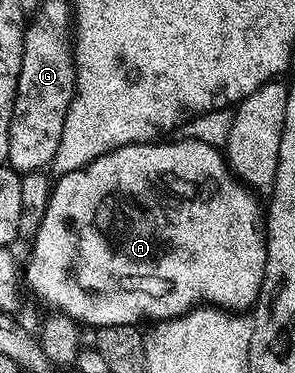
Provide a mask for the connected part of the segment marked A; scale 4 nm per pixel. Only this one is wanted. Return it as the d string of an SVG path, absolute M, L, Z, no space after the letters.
M177 139L177 144L164 144L165 142L149 142L147 144L127 144L121 148L115 148L112 152L107 152L104 156L100 156L94 162L87 164L85 168L74 170L70 174L59 177L51 185L51 196L49 198L49 205L46 206L45 217L42 218L41 225L38 226L36 236L30 240L32 245L32 253L28 256L28 269L23 269L22 276L28 279L28 288L41 300L44 304L49 304L52 310L55 310L61 316L68 316L71 320L76 321L81 326L92 324L93 329L105 328L106 326L114 326L115 324L135 324L139 325L140 320L148 320L147 322L159 322L161 320L169 320L175 316L182 316L186 312L192 311L203 301L205 305L215 306L225 310L248 310L256 303L256 299L260 296L260 287L264 281L264 267L266 266L266 236L262 231L262 208L256 205L256 200L251 191L247 187L241 186L239 183L234 182L233 177L230 175L229 169L226 167L225 159L221 153L215 148L211 148L205 142L187 139Z

